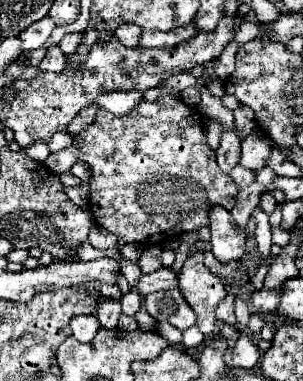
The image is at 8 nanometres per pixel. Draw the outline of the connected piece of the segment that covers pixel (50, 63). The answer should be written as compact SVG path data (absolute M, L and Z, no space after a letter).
M51 45L47 49L47 55L41 61L39 69L41 71L55 71L55 73L59 73L65 67L65 61L67 61L67 55L61 51L61 47L59 45Z

